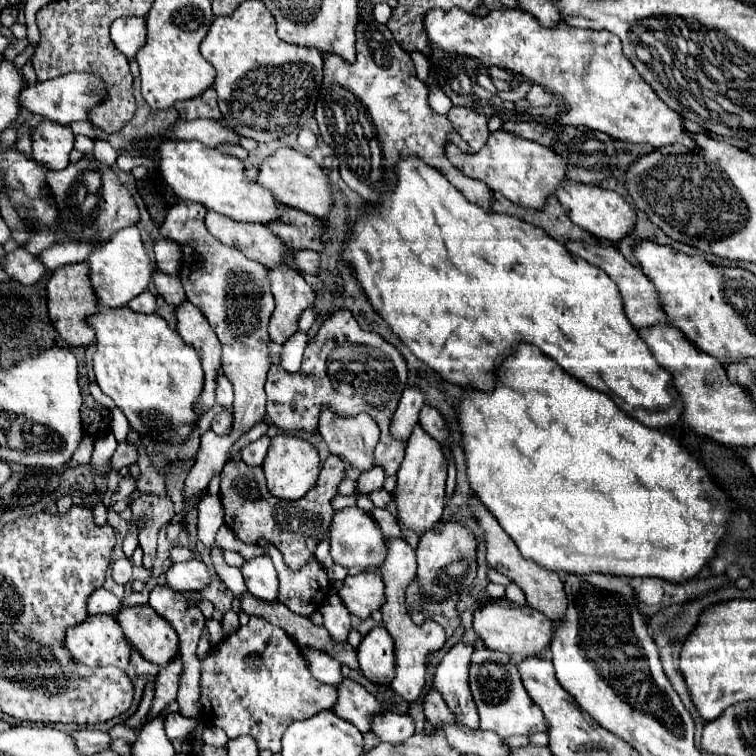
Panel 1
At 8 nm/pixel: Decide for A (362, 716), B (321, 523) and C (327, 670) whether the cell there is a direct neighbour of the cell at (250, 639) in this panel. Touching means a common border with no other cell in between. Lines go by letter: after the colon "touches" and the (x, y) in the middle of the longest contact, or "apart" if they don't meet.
A: touches (337, 697)
B: apart
C: touches (311, 673)

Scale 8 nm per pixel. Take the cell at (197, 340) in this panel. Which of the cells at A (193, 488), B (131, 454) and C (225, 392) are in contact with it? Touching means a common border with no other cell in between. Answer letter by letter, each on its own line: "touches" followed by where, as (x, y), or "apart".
A: touches (210, 328)
B: apart
C: touches (216, 384)

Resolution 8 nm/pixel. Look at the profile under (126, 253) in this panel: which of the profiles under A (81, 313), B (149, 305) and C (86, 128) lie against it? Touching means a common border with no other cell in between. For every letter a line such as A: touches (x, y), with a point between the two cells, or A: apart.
A: touches (92, 285)
B: touches (136, 295)
C: apart

